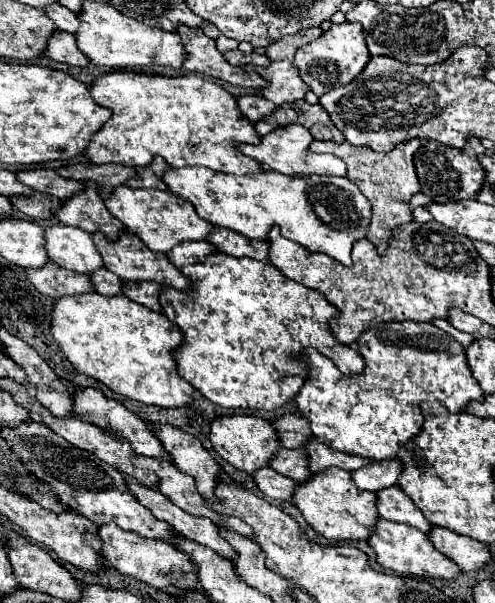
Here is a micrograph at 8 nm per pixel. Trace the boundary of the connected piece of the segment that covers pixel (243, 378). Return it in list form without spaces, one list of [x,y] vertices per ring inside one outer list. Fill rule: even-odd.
[[[215,252],[203,262],[181,270],[185,276],[189,276],[191,286],[187,290],[163,286],[161,306],[165,308],[165,316],[169,320],[173,306],[173,322],[185,334],[183,346],[179,352],[175,352],[181,378],[185,378],[211,402],[233,410],[277,410],[289,404],[309,374],[309,364],[303,358],[305,348],[315,348],[331,358],[345,376],[359,376],[363,372],[365,360],[361,354],[353,346],[341,344],[331,332],[329,320],[339,316],[337,308],[319,292],[313,292],[311,288],[305,288],[303,284],[283,276],[273,264],[261,264],[257,260],[233,258]]]

